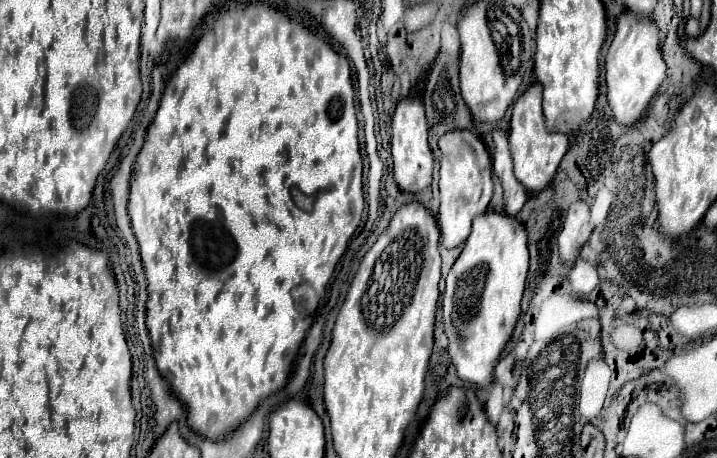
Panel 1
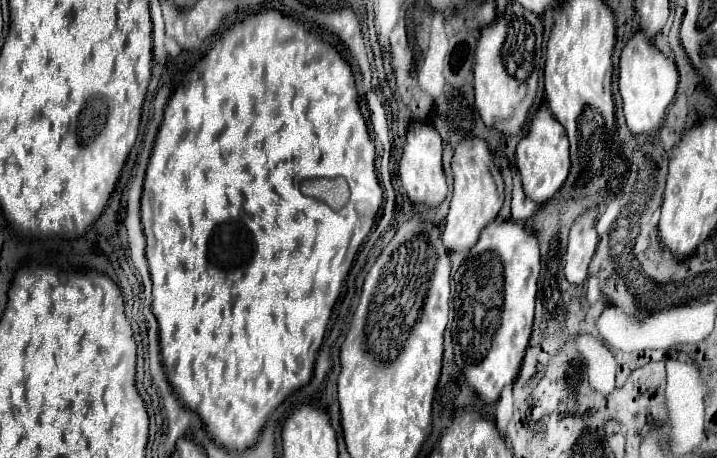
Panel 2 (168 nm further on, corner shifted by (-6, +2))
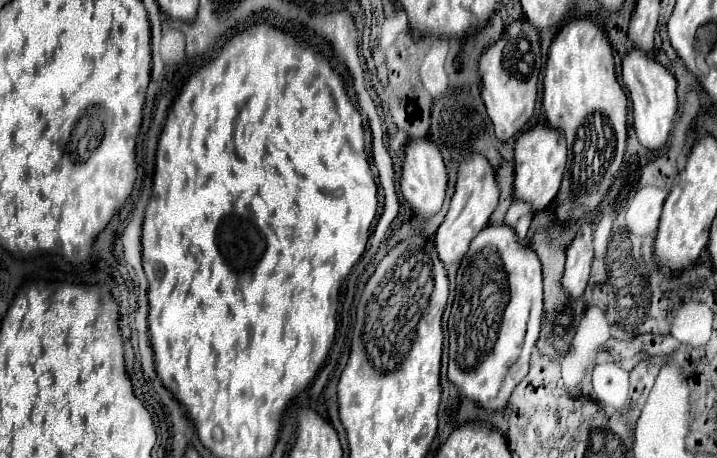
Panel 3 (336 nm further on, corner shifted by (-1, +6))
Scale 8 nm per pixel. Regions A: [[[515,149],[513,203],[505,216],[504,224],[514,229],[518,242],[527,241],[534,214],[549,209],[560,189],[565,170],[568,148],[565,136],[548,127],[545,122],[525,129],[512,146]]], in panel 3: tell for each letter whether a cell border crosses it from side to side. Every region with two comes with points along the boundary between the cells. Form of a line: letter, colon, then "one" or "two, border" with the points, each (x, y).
A: two, border (514, 199), (524, 200), (533, 214)

